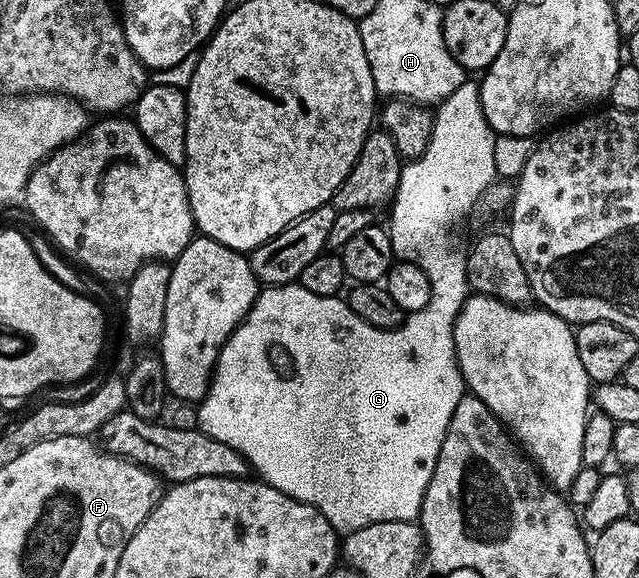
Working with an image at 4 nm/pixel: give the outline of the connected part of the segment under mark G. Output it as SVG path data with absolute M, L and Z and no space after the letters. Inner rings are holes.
M474 81L462 83L460 89L456 89L456 93L452 93L437 104L433 116L432 137L424 153L420 157L409 160L402 168L398 188L394 194L392 206L389 208L391 209L390 223L388 222L395 256L407 263L418 263L420 269L428 273L432 285L432 297L428 305L424 305L424 309L419 311L409 312L399 327L373 327L368 325L368 321L352 313L350 304L345 298L332 295L320 297L316 293L308 293L308 289L304 289L297 281L281 283L279 287L263 286L258 292L252 309L244 317L244 321L231 333L230 339L223 345L218 364L214 367L214 375L210 379L210 388L206 390L206 395L197 404L198 420L196 423L204 434L208 437L216 437L216 441L224 441L224 445L232 445L232 449L236 449L250 462L251 472L261 482L275 487L277 491L288 497L300 500L301 503L312 505L336 529L346 527L347 532L364 529L364 525L376 525L380 521L417 520L422 511L428 481L432 481L432 473L440 457L440 445L444 445L444 437L448 433L448 421L452 421L452 413L456 413L456 405L460 405L464 394L462 374L458 368L454 348L454 322L464 301L471 294L471 290L466 280L466 251L463 248L454 247L453 231L454 227L461 225L462 218L473 209L474 203L476 207L487 187L495 182L492 145L496 132L490 128L484 117L478 83Z

